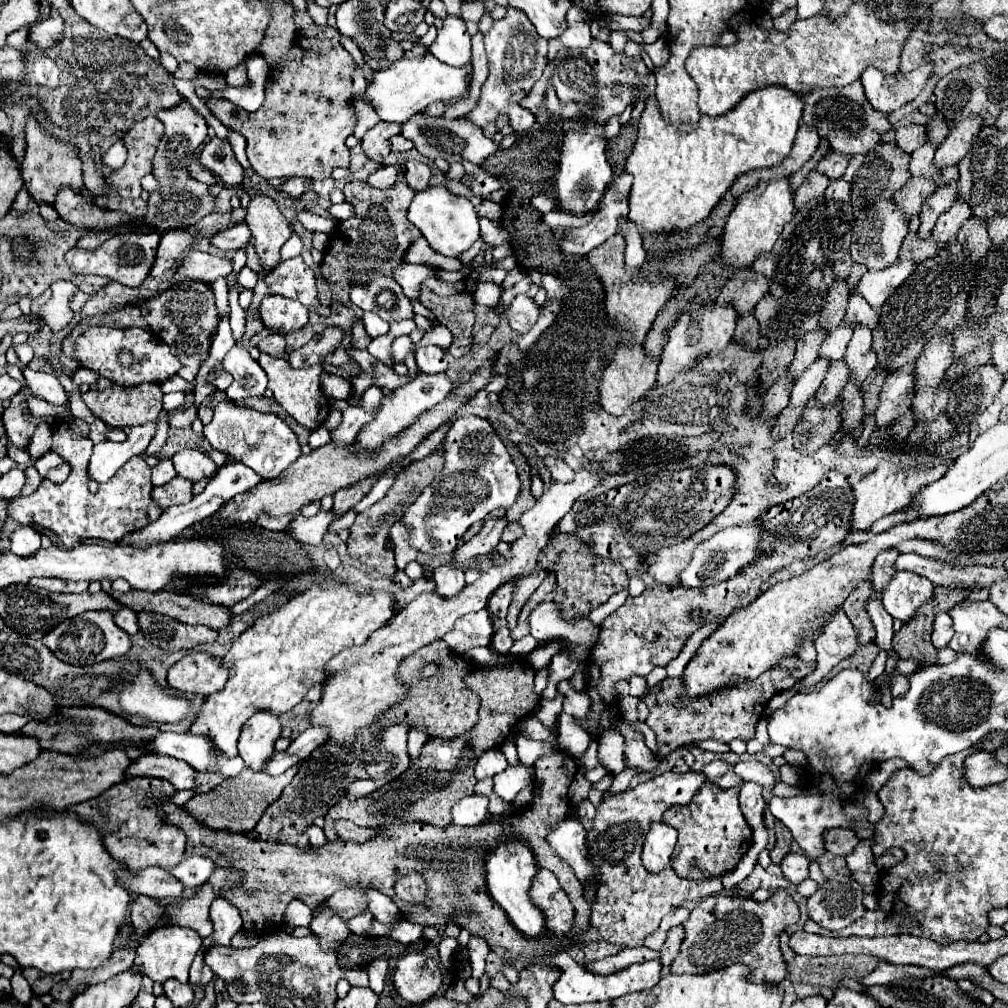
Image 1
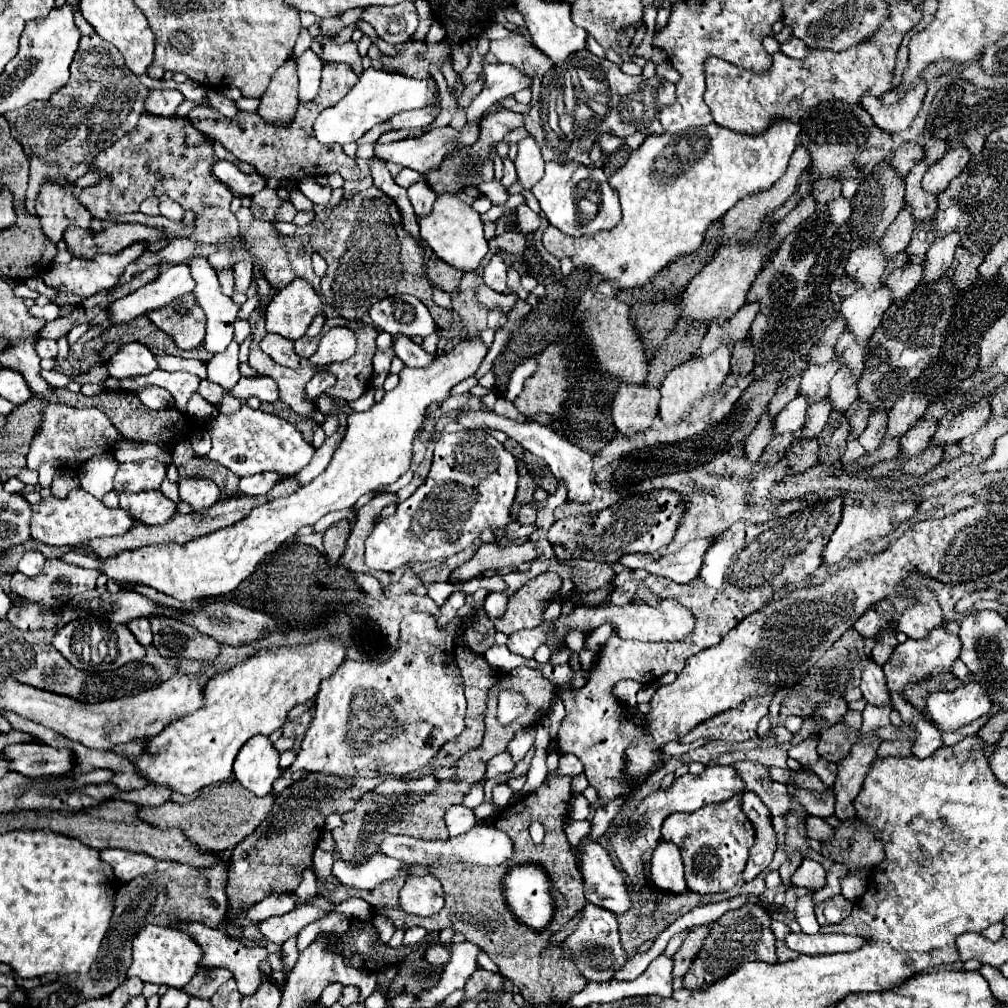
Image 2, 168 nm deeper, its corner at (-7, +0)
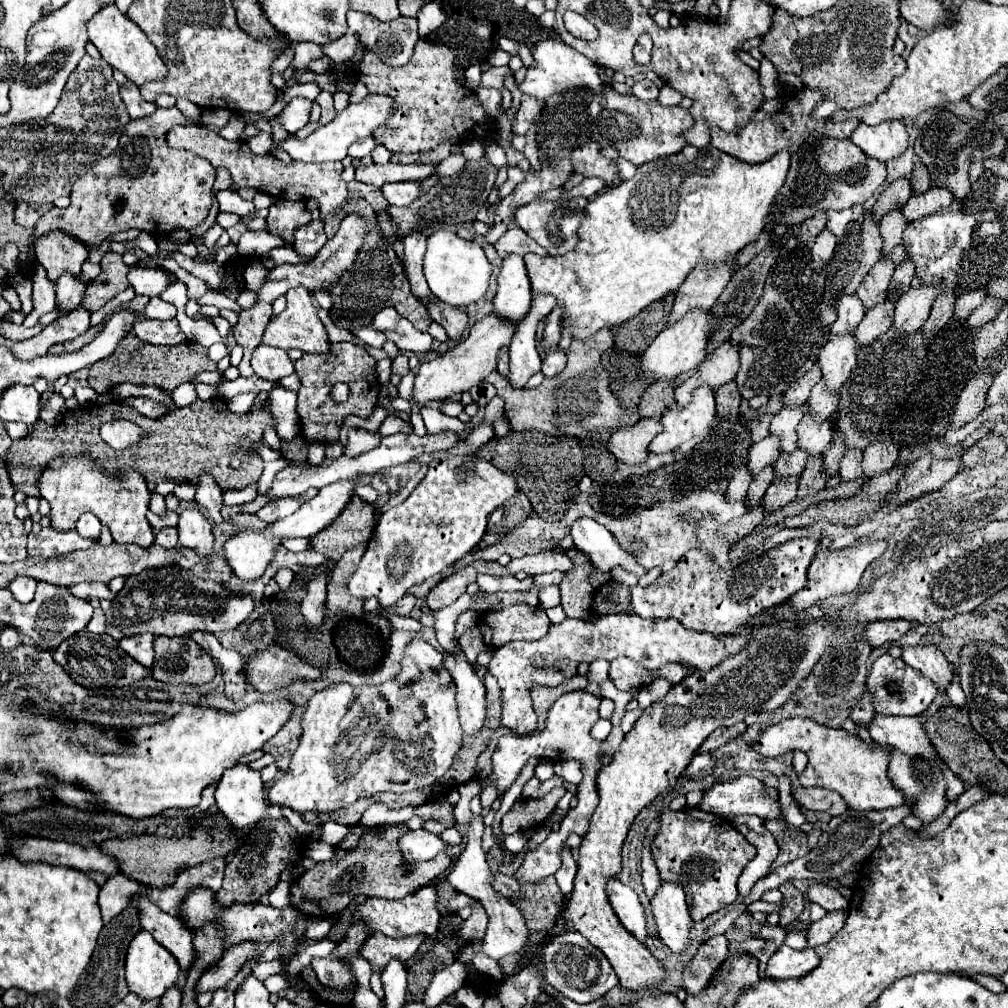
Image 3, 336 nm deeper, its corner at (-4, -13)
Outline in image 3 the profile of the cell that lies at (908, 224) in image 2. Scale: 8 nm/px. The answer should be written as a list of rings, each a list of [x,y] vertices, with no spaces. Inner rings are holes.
[[[880,257],[880,261],[872,267],[872,271],[864,277],[856,295],[866,309],[872,309],[874,305],[878,305],[886,299],[886,289],[890,285],[894,269],[896,267],[888,257]]]

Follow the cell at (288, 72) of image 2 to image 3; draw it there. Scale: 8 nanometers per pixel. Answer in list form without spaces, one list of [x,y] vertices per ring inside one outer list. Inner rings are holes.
[[[264,131],[256,133],[256,135],[250,137],[246,143],[248,143],[250,151],[256,153],[256,155],[266,155],[266,153],[272,149],[272,137],[270,137],[268,133],[264,133]]]

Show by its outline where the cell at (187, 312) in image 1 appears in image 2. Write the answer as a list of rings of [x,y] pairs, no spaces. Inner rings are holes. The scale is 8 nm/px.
[[[193,292],[175,298],[159,310],[149,310],[147,318],[169,334],[181,350],[193,350],[205,338],[205,312]]]

